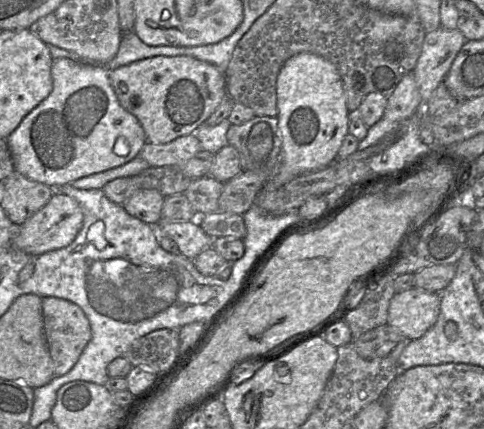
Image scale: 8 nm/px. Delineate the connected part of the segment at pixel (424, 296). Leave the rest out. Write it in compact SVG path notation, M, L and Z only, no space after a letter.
M411 288L396 293L389 304L387 324L397 328L406 339L422 337L437 321L440 312L438 293Z

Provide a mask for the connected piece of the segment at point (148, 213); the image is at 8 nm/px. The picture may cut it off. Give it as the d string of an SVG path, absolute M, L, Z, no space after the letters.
M141 189L122 206L128 214L148 225L160 223L164 196L156 189Z

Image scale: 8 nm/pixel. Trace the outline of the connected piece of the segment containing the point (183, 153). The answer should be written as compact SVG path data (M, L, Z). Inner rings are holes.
M191 133L167 144L151 144L146 142L138 156L144 159L150 167L180 168L200 151L200 142Z

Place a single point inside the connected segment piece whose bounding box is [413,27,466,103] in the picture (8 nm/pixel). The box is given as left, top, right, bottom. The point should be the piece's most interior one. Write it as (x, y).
(440, 47)

